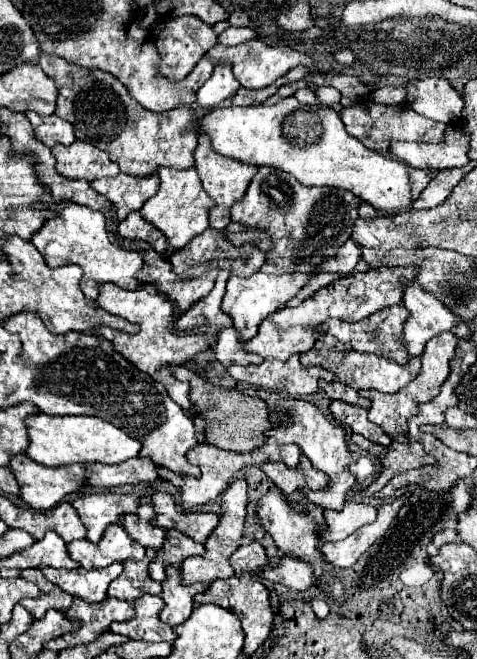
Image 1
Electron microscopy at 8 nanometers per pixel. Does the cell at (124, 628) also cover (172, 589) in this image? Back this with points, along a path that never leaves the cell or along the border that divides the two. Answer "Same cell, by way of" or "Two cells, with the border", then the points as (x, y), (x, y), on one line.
Two cells, with the border (161, 595), (161, 598), (165, 603), (165, 607), (161, 610), (159, 618), (163, 622), (169, 624), (169, 626), (174, 627)

